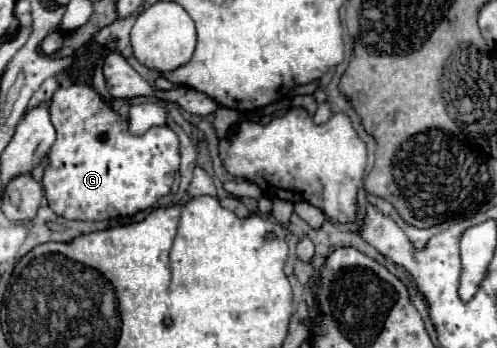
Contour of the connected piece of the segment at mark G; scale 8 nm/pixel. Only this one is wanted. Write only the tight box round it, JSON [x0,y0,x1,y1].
[43,84,179,220]

